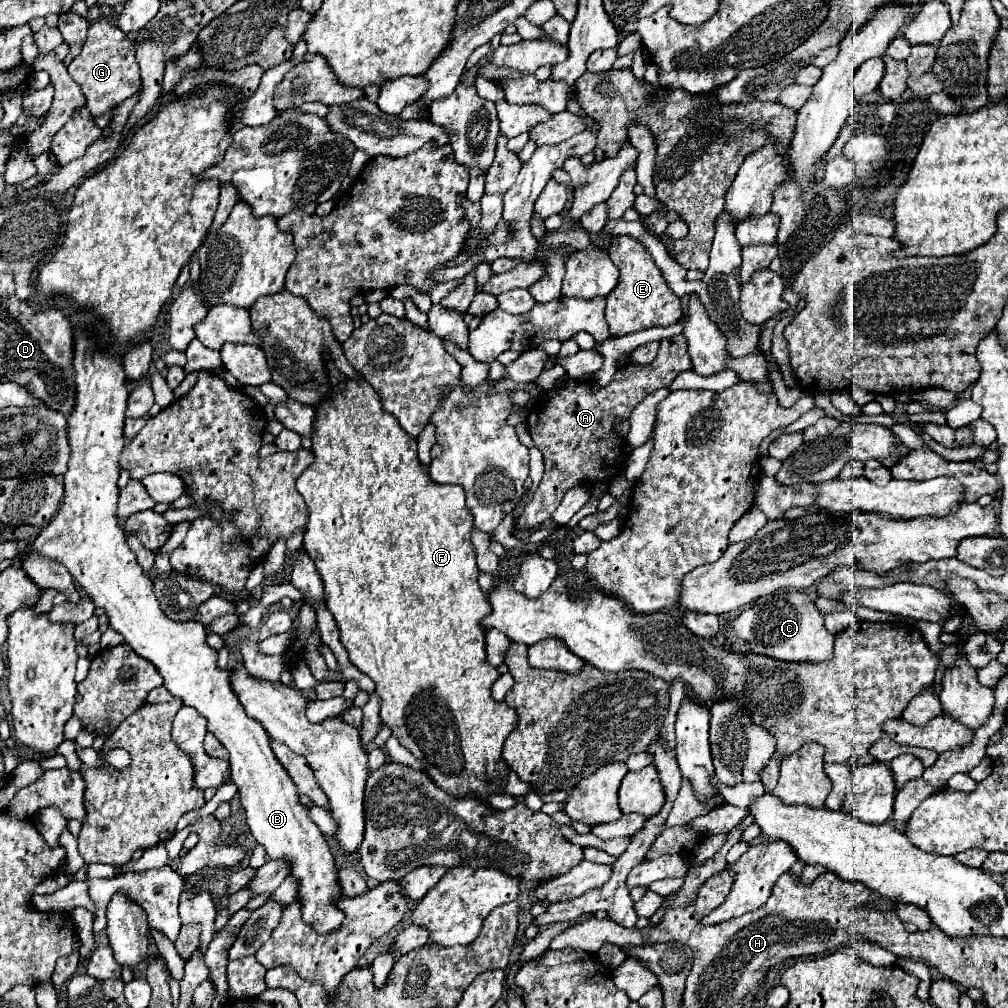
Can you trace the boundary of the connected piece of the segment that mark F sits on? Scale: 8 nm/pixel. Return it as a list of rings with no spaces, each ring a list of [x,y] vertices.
[[[328,360],[326,364],[328,364],[330,384],[332,384],[332,388],[334,388],[334,396],[332,396],[328,402],[320,404],[320,406],[316,408],[316,422],[314,422],[314,430],[316,430],[316,432],[314,432],[314,436],[312,436],[312,452],[314,452],[316,460],[314,460],[314,464],[310,464],[310,468],[306,468],[306,470],[302,472],[302,476],[296,480],[296,490],[298,490],[300,496],[306,500],[306,506],[308,506],[308,512],[310,512],[308,530],[306,530],[306,534],[304,534],[304,550],[306,550],[306,554],[314,560],[316,570],[318,570],[320,576],[322,576],[324,592],[326,592],[326,606],[328,606],[328,610],[332,612],[332,616],[334,616],[334,620],[336,620],[336,624],[338,624],[338,628],[340,628],[340,640],[342,640],[344,648],[348,650],[350,662],[352,662],[360,672],[364,672],[366,676],[370,676],[370,678],[374,680],[374,684],[376,684],[376,694],[378,694],[378,698],[380,698],[380,718],[382,718],[382,722],[392,730],[392,736],[396,736],[398,742],[400,742],[404,748],[408,748],[408,750],[424,764],[424,770],[428,772],[428,776],[432,778],[432,782],[434,782],[438,788],[442,788],[446,794],[450,794],[450,796],[454,796],[454,798],[474,796],[474,798],[482,800],[484,804],[488,804],[488,798],[490,798],[492,794],[504,794],[504,782],[506,782],[510,770],[508,770],[508,764],[502,760],[502,746],[504,746],[506,738],[510,736],[510,732],[516,728],[516,724],[518,724],[518,718],[516,718],[516,716],[518,716],[518,714],[516,714],[516,710],[510,708],[506,702],[496,702],[496,700],[492,700],[492,696],[490,696],[492,684],[500,678],[500,674],[498,674],[498,670],[496,670],[494,666],[490,666],[490,664],[486,662],[486,630],[482,628],[482,620],[492,612],[492,608],[490,608],[488,598],[484,596],[484,592],[482,592],[480,586],[478,586],[476,552],[474,552],[474,548],[472,548],[472,544],[470,544],[470,534],[472,534],[472,530],[474,530],[474,524],[472,524],[470,510],[468,510],[466,504],[464,504],[464,490],[462,490],[462,486],[442,486],[442,484],[434,484],[434,482],[428,478],[428,474],[424,472],[426,468],[420,464],[420,460],[418,460],[418,456],[416,456],[416,440],[414,440],[412,436],[408,436],[408,432],[398,424],[398,420],[396,420],[392,414],[388,414],[388,412],[382,410],[380,398],[378,398],[378,394],[374,392],[374,388],[372,388],[368,382],[352,380],[352,378],[348,378],[348,376],[336,372],[330,360]]]

